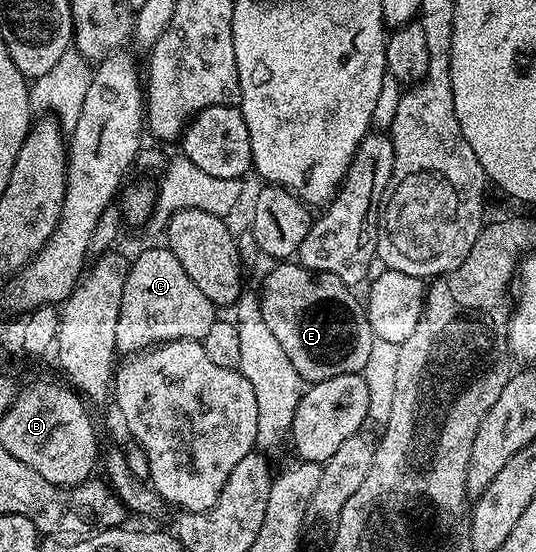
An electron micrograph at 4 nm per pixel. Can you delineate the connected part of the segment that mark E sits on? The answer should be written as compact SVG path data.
M299 263L277 265L280 265L277 269L269 271L264 281L264 290L259 290L258 300L262 319L266 319L266 327L270 327L274 339L278 339L282 351L286 351L286 359L294 363L294 371L298 371L305 383L334 379L334 375L363 373L374 340L365 302L361 298L359 301L352 294L355 292L350 286L342 283L342 279L332 273L315 273L313 269L306 269Z

